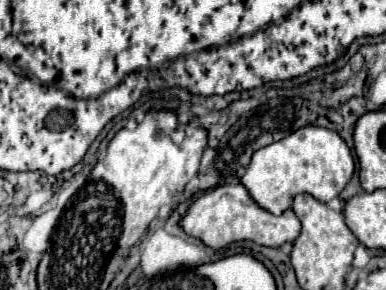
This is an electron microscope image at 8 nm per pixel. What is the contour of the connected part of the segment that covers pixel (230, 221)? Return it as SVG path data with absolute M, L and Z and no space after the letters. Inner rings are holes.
M229 184L229 186L217 186L209 192L205 192L203 196L199 196L189 212L185 214L185 218L181 220L181 228L189 234L199 238L205 246L209 248L225 248L227 244L233 242L241 242L241 240L251 240L255 244L261 246L269 246L269 248L279 248L285 242L293 242L299 232L299 218L295 216L293 210L285 210L283 214L275 216L267 210L263 210L247 192L247 188L243 184Z

